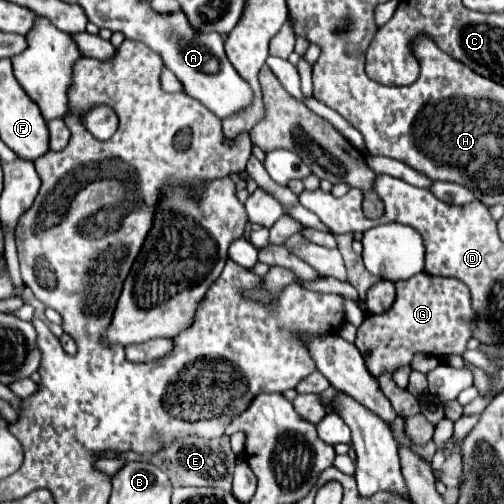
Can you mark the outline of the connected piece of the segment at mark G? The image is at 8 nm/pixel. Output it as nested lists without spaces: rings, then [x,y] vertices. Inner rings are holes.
[[[417,274],[415,278],[397,282],[397,300],[385,314],[369,314],[363,320],[357,330],[355,346],[363,354],[371,374],[377,378],[383,372],[395,372],[399,366],[409,364],[415,352],[425,352],[437,358],[463,354],[471,338],[471,322],[471,294],[463,282]]]

